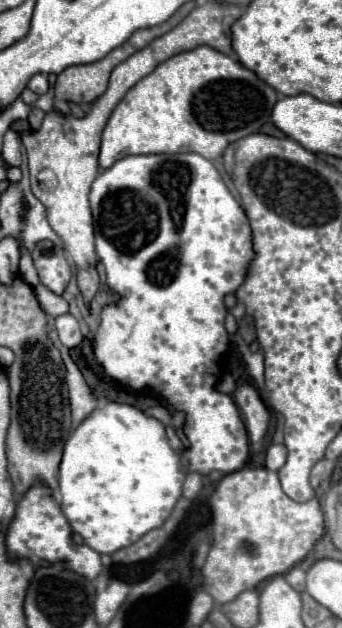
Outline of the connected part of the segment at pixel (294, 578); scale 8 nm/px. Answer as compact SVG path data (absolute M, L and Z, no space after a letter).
M298 566L296 568L292 568L290 572L286 572L286 582L294 588L294 590L298 590L298 592L304 592L304 584L306 584L306 572L304 570L300 570Z

